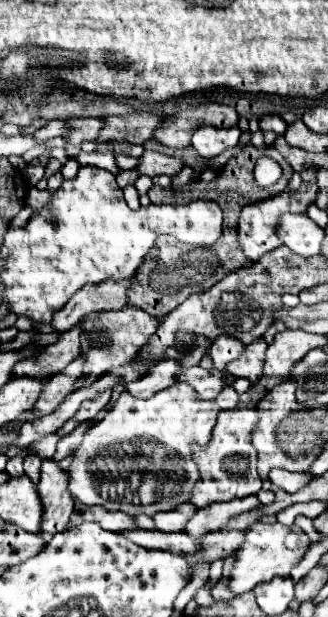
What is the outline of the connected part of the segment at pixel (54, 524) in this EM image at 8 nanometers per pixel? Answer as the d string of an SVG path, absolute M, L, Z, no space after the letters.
M42 460L42 478L38 484L38 496L42 498L42 536L50 538L56 532L68 528L70 514L74 510L74 498L68 492L68 476L52 460Z

